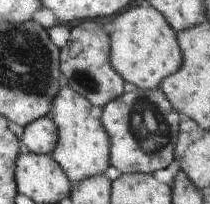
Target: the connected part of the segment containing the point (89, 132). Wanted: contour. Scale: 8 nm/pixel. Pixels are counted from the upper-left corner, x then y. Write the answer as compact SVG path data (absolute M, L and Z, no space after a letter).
M66 84L55 94L54 102L51 102L51 118L55 121L55 126L58 126L58 144L55 146L52 157L55 162L70 176L73 184L79 184L83 178L89 176L99 176L105 174L109 168L109 136L103 128L103 123L100 120L95 120L91 116L93 106L87 98L77 94L75 90Z

